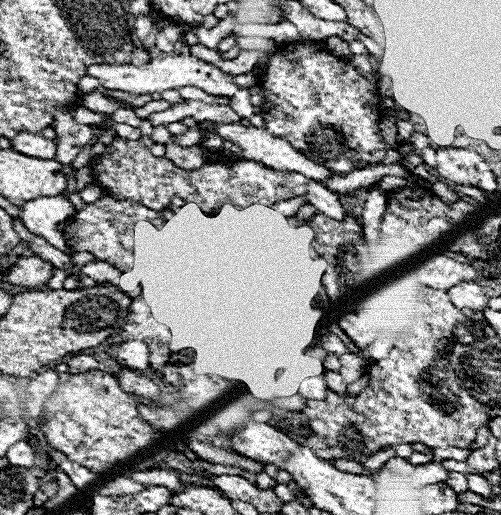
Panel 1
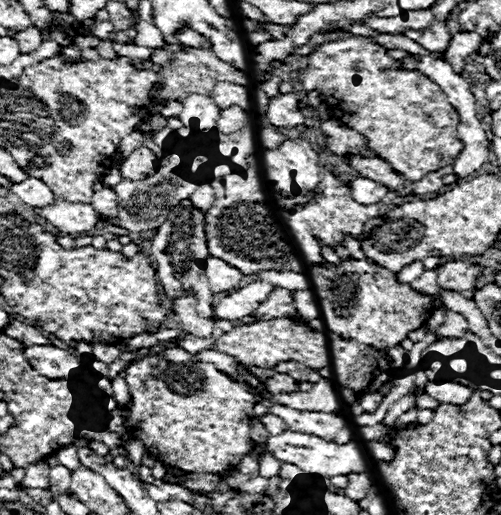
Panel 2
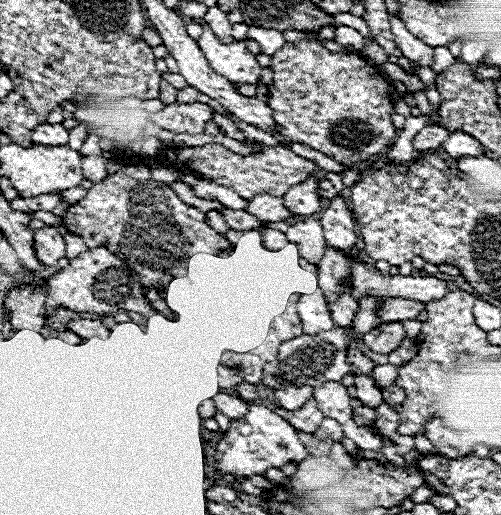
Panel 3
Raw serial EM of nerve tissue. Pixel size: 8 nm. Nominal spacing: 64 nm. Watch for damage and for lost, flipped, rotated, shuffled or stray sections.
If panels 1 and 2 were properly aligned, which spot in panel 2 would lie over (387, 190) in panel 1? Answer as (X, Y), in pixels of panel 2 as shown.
(131, 338)

